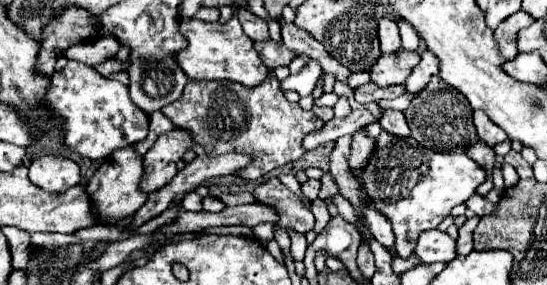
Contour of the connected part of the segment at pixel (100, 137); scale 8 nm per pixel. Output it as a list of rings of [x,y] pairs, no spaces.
[[[67,61],[63,71],[51,75],[51,87],[45,99],[65,119],[65,145],[87,159],[107,159],[113,151],[147,137],[149,117],[131,103],[129,89],[119,81],[101,77],[93,67],[79,61]]]

